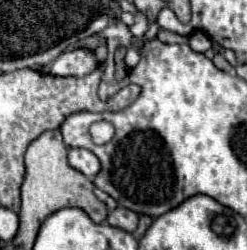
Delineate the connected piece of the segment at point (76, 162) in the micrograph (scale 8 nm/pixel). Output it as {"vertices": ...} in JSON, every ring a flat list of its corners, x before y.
{"vertices":[[71,148,69,150,69,164,75,170,79,170,81,174,85,174,87,178,93,178,101,170,99,158,85,148]]}

